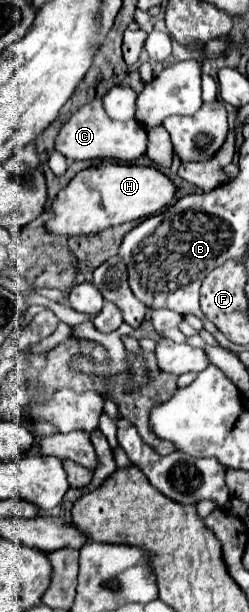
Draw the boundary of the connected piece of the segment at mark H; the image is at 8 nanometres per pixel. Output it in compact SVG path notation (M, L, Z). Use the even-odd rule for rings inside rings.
M102 160L82 172L78 172L70 184L58 192L52 202L54 218L48 220L48 230L62 236L76 234L96 234L104 228L118 226L130 220L142 220L158 214L166 208L176 194L172 178L156 170L154 166L122 164Z

